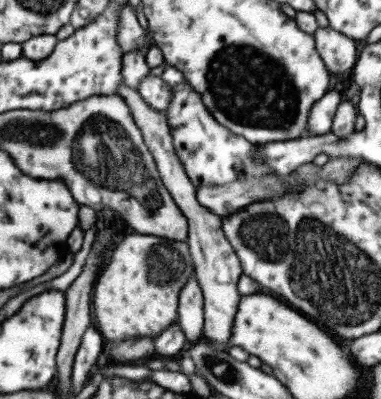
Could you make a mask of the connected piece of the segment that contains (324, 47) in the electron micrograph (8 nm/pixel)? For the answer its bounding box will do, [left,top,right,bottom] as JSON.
[312,26,357,76]

